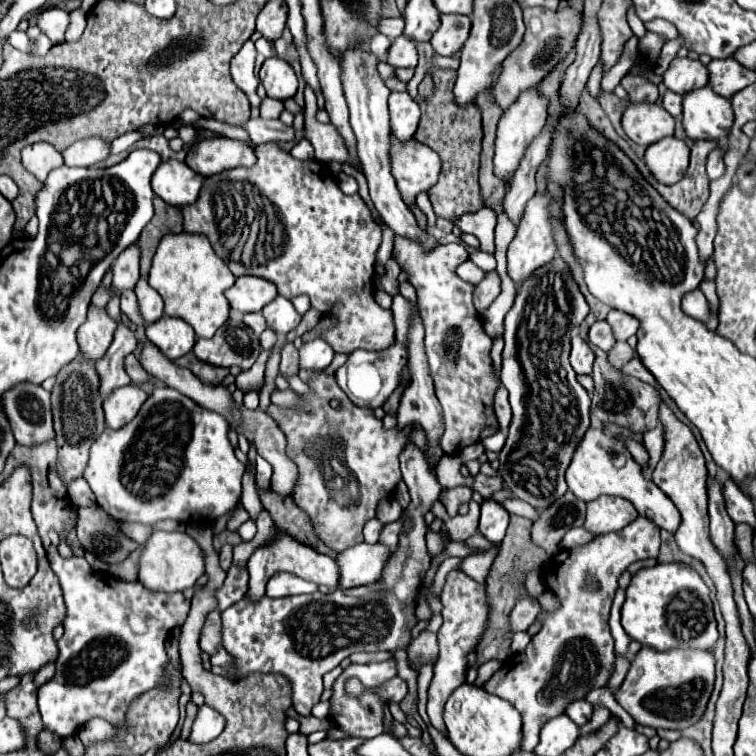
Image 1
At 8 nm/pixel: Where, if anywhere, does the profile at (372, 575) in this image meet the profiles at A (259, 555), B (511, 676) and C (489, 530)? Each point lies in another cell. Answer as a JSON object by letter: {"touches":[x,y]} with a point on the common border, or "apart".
{"A":{"touches":[338,571]},"B":"apart","C":"apart"}

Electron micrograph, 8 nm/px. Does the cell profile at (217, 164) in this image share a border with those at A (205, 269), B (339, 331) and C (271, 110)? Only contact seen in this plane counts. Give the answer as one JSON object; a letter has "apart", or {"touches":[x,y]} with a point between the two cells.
{"A":"apart","B":{"touches":[236,167]},"C":"apart"}

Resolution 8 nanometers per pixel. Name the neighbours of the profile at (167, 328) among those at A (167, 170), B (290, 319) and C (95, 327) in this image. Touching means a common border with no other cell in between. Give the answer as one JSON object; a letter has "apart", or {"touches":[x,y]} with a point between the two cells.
{"A":"apart","B":"apart","C":"apart"}

